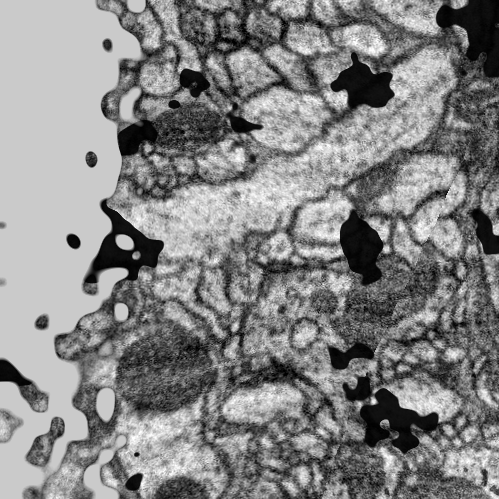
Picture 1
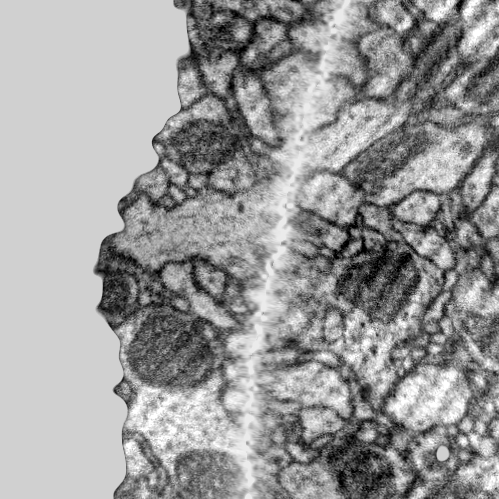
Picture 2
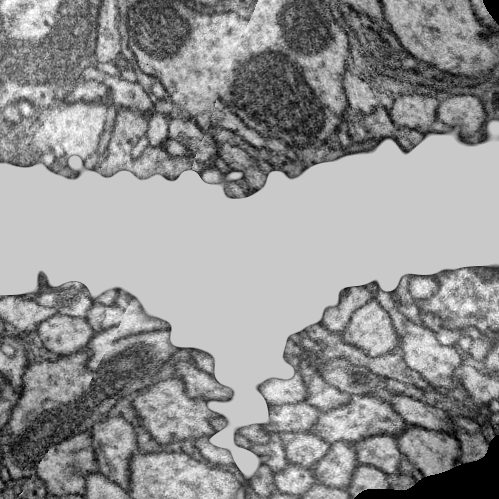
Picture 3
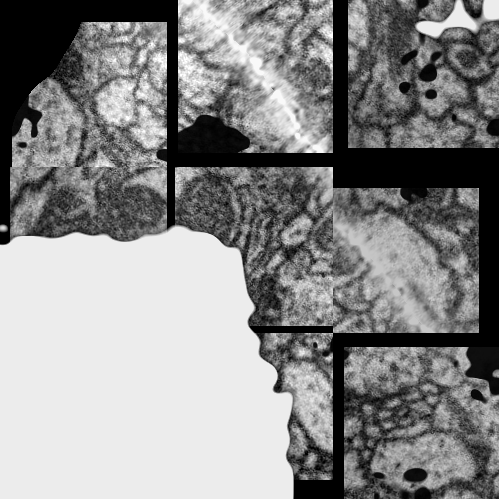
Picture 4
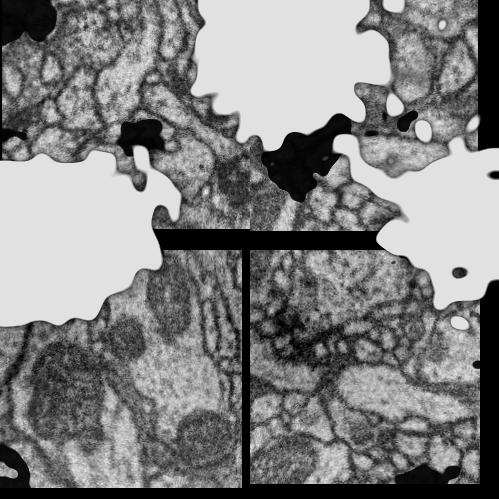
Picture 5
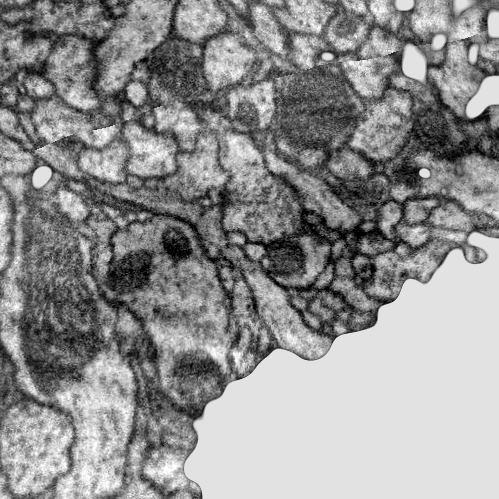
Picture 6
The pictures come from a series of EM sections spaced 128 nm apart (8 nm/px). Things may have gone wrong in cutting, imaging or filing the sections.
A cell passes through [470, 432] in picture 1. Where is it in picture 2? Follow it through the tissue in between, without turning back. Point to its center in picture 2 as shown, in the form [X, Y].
[486, 446]

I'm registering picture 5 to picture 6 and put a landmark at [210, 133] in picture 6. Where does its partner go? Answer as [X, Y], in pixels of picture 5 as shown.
[193, 133]

